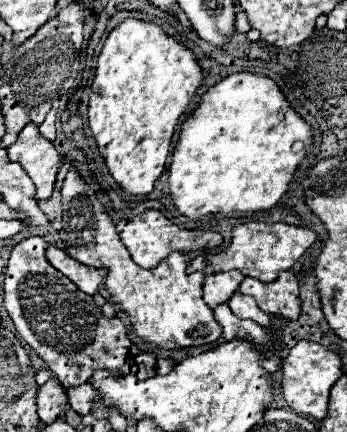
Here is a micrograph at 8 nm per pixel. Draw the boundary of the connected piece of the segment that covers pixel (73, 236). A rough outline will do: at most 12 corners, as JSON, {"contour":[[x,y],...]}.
{"contour":[[69,168],[65,252],[109,270],[137,336],[161,348],[221,336],[205,274],[181,252],[131,260],[97,192]]}

